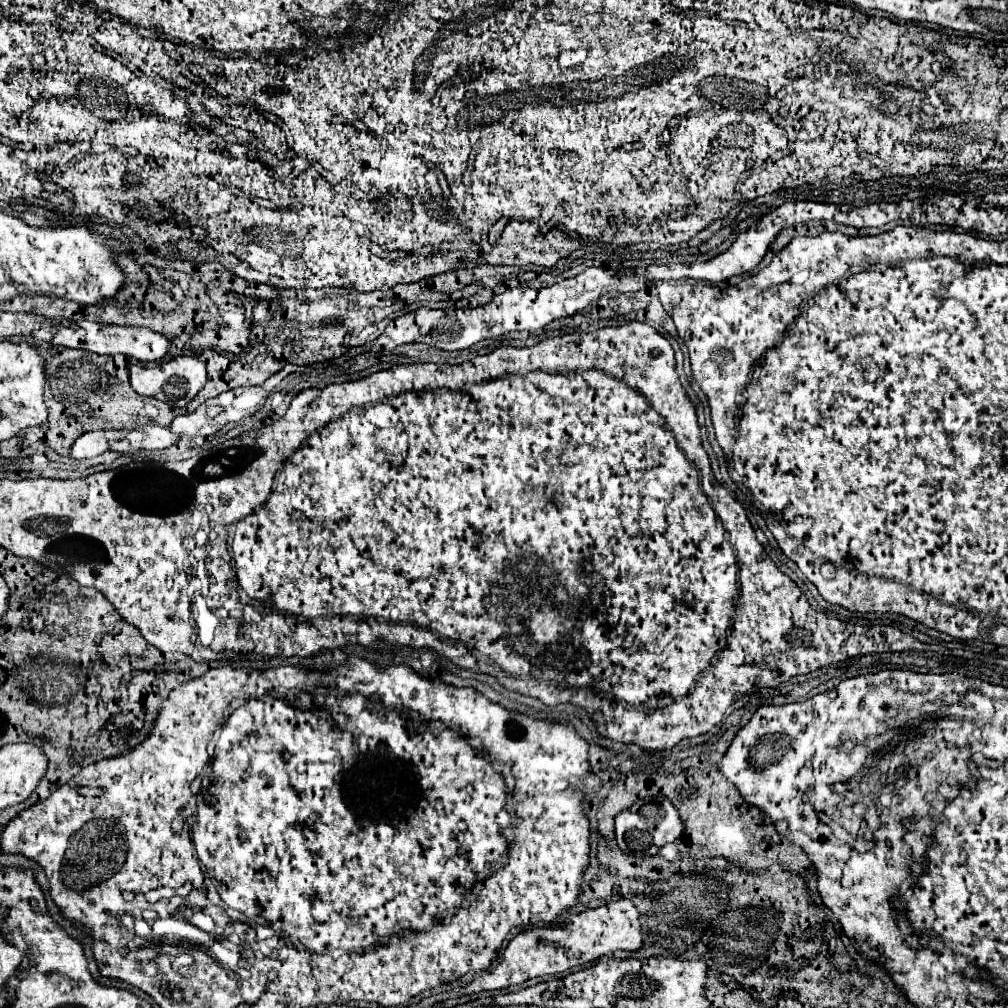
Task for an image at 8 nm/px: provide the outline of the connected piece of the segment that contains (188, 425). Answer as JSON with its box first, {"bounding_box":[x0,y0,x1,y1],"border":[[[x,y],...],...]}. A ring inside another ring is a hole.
{"bounding_box":[170,386,266,436],"border":[[[262,386],[236,388],[230,392],[222,392],[220,396],[206,400],[196,412],[176,416],[170,422],[170,430],[180,436],[210,436],[216,434],[228,422],[240,422],[242,418],[258,412],[266,402],[266,392]]]}

